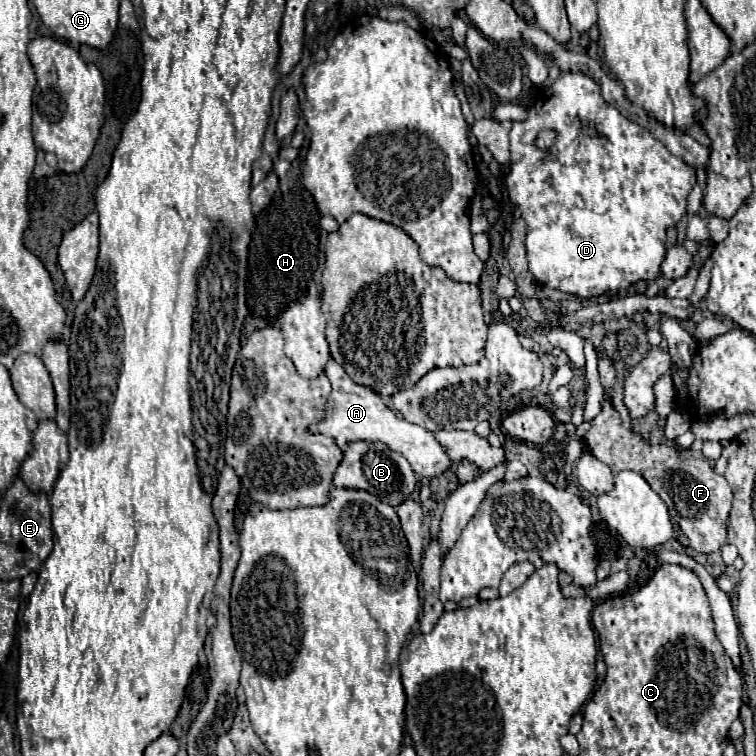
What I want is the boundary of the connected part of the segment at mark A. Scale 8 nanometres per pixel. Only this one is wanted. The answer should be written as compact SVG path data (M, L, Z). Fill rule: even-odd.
M329 359L327 367L325 367L325 375L329 377L333 389L325 403L323 419L309 425L309 433L331 437L331 439L335 439L335 443L339 447L343 447L345 443L351 443L351 441L359 441L359 439L361 441L381 441L389 449L401 453L419 477L435 477L451 467L451 459L445 455L443 447L433 439L431 431L397 417L391 409L387 409L381 403L381 399L375 395L373 389L353 383L349 379L349 375L345 373L345 369L335 359Z

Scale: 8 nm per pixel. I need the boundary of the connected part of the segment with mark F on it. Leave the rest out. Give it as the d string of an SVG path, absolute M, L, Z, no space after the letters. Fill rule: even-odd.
M611 399L603 401L599 417L591 419L591 427L585 433L585 443L589 451L613 473L623 469L641 471L641 475L645 475L645 481L653 487L653 491L657 491L657 495L661 495L665 505L671 509L671 521L681 527L695 551L713 553L725 545L725 529L731 511L733 491L725 477L713 471L707 459L681 459L675 445L649 443L649 439L635 433L621 421Z

